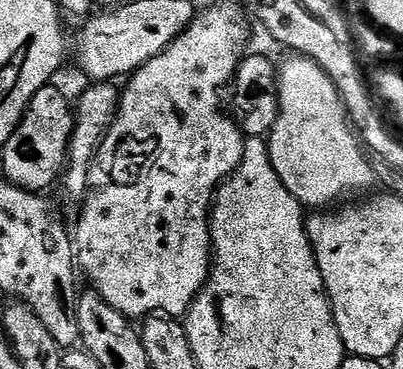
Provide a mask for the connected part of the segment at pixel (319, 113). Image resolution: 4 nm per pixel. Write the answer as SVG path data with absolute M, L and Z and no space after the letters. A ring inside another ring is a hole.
M290 55L287 58L280 65L278 75L278 118L268 134L272 167L276 167L276 175L280 175L284 187L288 187L296 200L310 211L322 211L327 207L337 206L341 197L350 197L353 193L365 194L370 191L365 189L375 188L373 167L352 128L346 104L342 102L332 79L307 57Z

